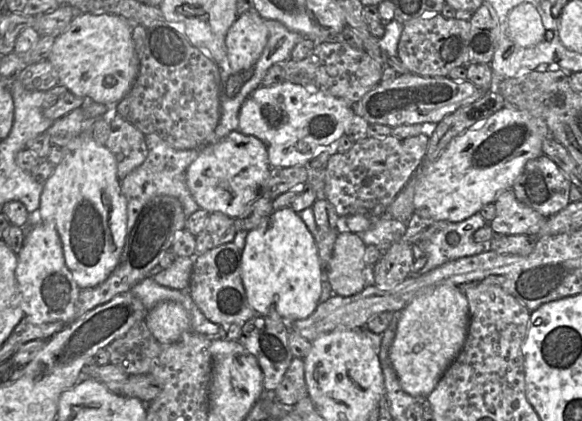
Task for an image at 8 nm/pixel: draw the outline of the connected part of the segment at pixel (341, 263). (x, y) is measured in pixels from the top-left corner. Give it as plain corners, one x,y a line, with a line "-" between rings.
350,231
338,232
333,254
326,268
333,293
349,297
369,284
369,268
365,262
366,245

